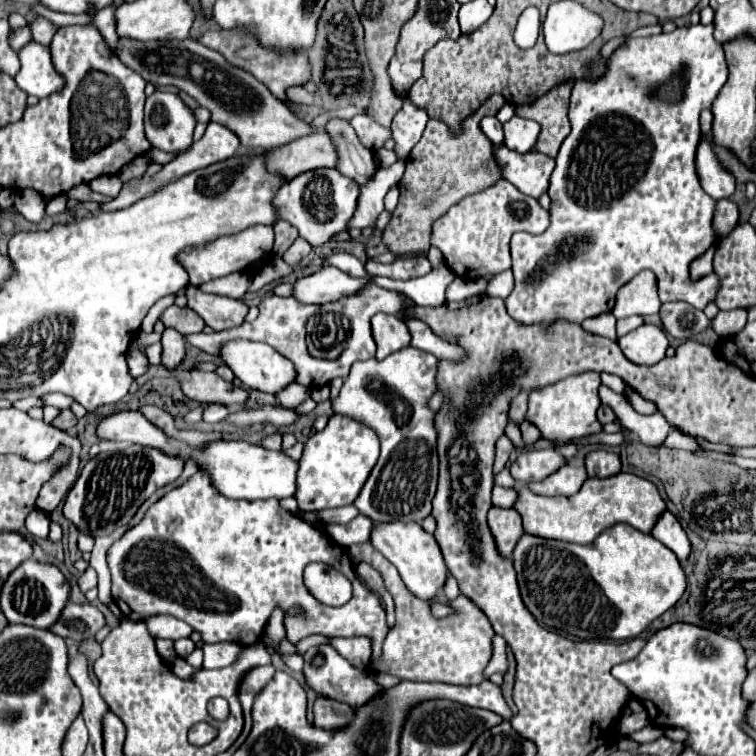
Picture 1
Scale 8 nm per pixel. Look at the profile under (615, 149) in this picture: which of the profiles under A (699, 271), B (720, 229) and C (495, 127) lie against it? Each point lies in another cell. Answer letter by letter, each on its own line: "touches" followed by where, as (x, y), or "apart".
A: touches (695, 258)
B: touches (711, 222)
C: apart

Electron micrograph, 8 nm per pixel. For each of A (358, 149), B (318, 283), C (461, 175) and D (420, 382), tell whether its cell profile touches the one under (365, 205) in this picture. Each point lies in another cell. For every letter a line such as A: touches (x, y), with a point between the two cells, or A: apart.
A: touches (369, 178)
B: apart
C: touches (403, 172)
D: apart

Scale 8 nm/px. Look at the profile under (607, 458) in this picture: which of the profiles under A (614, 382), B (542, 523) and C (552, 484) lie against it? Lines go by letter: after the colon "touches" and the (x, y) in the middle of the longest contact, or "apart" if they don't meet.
A: apart
B: touches (605, 478)
C: touches (586, 470)

